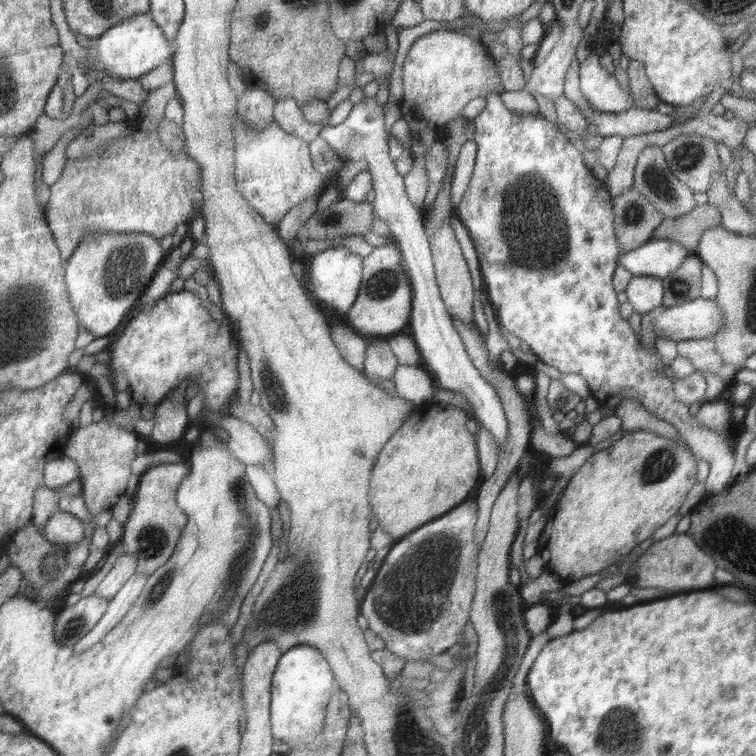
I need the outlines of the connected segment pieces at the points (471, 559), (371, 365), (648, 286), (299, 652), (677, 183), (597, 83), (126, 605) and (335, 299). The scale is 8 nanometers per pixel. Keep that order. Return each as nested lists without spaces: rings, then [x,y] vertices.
[[[476,500],[464,501],[458,504],[456,508],[450,510],[446,514],[439,516],[434,521],[428,522],[421,529],[417,529],[409,536],[399,539],[394,542],[392,548],[388,551],[387,557],[383,560],[377,575],[372,581],[372,586],[365,598],[362,606],[363,614],[368,618],[371,629],[384,640],[385,648],[394,655],[398,655],[406,660],[430,660],[430,657],[436,657],[444,652],[447,652],[450,646],[459,643],[464,635],[464,625],[470,620],[470,609],[472,609],[472,601],[474,601],[474,593],[476,590],[476,581],[478,578],[478,544],[475,540],[475,525],[477,524],[478,504]]]
[[[365,336],[370,341],[368,346],[368,360],[366,360],[366,373],[380,381],[392,379],[394,370],[398,366],[397,355],[393,353],[392,347],[386,338],[378,336]]]
[[[636,276],[628,283],[626,299],[633,306],[633,312],[646,314],[663,306],[663,279],[654,276]]]
[[[300,645],[285,652],[274,679],[274,738],[282,739],[291,747],[296,747],[322,736],[337,687],[337,675],[329,658],[326,658],[326,654],[318,650],[318,647]]]
[[[646,146],[639,154],[637,165],[635,166],[633,189],[638,190],[641,194],[654,203],[654,206],[662,212],[665,218],[680,218],[686,212],[694,210],[697,206],[694,199],[694,192],[684,185],[676,175],[670,170],[666,162],[662,147]]]
[[[591,53],[580,65],[580,90],[588,104],[602,113],[621,113],[634,106],[634,94],[623,88],[616,76],[600,63],[601,55]]]
[[[136,573],[125,585],[124,588],[112,599],[109,611],[106,616],[96,625],[92,632],[88,633],[75,647],[76,653],[84,653],[102,642],[112,630],[124,620],[126,614],[134,608],[142,593],[146,590],[150,576]]]
[[[332,246],[322,253],[314,254],[309,271],[308,288],[319,303],[331,312],[349,314],[357,304],[365,281],[365,258],[344,246]]]

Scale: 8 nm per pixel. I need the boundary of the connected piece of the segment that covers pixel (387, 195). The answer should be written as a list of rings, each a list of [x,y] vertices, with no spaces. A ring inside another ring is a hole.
[[[366,96],[364,102],[355,104],[350,118],[344,124],[324,126],[319,136],[328,139],[332,147],[349,161],[368,162],[374,180],[374,210],[378,218],[388,223],[393,240],[402,246],[401,252],[405,255],[406,270],[413,280],[413,320],[410,321],[410,326],[421,358],[428,366],[432,378],[436,380],[435,389],[460,392],[469,401],[475,420],[492,434],[500,448],[500,442],[506,440],[509,426],[500,396],[472,363],[460,332],[456,330],[453,318],[440,297],[431,241],[426,235],[424,218],[420,213],[421,210],[408,198],[404,176],[398,173],[396,164],[389,154],[389,137],[384,124],[384,114],[384,106],[377,98]]]

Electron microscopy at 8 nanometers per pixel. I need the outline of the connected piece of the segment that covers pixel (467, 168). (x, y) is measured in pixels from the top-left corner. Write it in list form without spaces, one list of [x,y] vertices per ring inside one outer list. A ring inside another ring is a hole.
[[[469,140],[461,147],[452,176],[452,196],[450,196],[450,199],[452,199],[452,208],[460,206],[460,201],[462,201],[462,197],[464,197],[468,189],[472,174],[474,174],[476,152],[478,152],[478,145],[476,145],[476,141],[474,140]]]

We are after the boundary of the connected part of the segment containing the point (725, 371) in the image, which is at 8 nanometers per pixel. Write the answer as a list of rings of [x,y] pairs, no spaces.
[[[713,337],[682,340],[677,342],[677,351],[680,356],[692,362],[697,372],[713,372],[721,376],[726,385],[735,378],[737,369],[730,364],[724,364],[722,356],[716,350]]]

